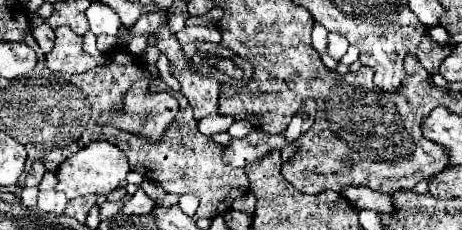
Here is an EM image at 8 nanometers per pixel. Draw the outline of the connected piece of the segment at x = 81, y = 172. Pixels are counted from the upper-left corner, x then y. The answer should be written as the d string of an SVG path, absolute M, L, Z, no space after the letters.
M91 141L87 147L79 149L75 155L71 155L59 165L57 191L63 191L67 199L75 199L83 195L107 197L111 191L117 189L117 185L125 179L127 173L129 173L129 161L117 145L109 141Z

